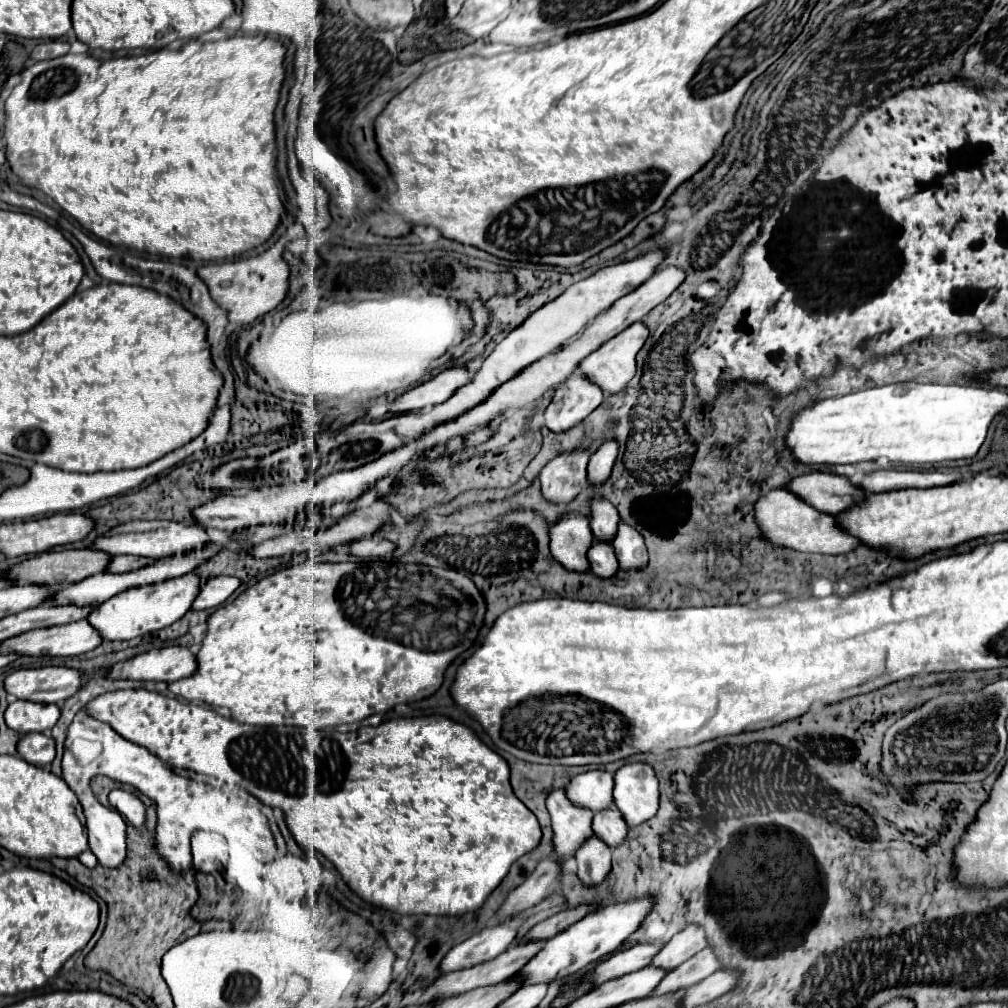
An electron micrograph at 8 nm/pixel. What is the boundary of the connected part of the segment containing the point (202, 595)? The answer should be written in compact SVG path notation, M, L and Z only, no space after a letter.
M209 577L203 581L197 597L191 603L193 611L203 611L203 609L213 609L221 603L225 603L231 593L241 585L241 581L237 577Z

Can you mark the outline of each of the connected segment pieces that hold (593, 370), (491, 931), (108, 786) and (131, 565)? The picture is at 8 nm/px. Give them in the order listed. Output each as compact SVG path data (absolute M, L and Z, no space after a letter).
M643 321L629 325L625 331L611 337L609 341L605 341L605 345L601 345L591 355L587 355L585 361L581 361L581 373L589 377L595 385L599 385L605 395L619 393L629 383L629 379L635 375L635 355L645 345L647 335L649 335L649 329Z
M499 923L493 927L485 927L481 933L469 937L467 941L455 945L439 963L439 973L459 971L483 961L497 957L507 951L507 947L515 941L515 931L509 923Z
M95 775L95 777L91 779L91 789L93 789L93 793L97 795L97 799L99 799L101 803L109 803L109 801L107 801L107 795L115 789L115 781L109 779L109 777L105 777L105 775Z
M113 557L107 565L107 571L109 573L127 573L127 571L133 571L133 569L141 569L145 567L145 563L149 561L155 561L155 559L145 559L145 557Z

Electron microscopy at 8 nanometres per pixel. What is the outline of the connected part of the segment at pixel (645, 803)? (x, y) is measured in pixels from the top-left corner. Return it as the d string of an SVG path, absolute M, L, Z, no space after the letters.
M631 763L615 773L615 805L629 827L643 825L659 809L657 777L651 765Z

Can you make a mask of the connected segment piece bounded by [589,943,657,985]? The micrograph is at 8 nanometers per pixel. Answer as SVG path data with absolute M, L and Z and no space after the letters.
M637 943L633 947L617 951L609 959L593 965L589 981L593 985L601 985L609 979L617 979L625 973L633 973L637 969L643 969L649 963L649 957L653 957L653 953L657 953L657 947L653 947L649 943Z

